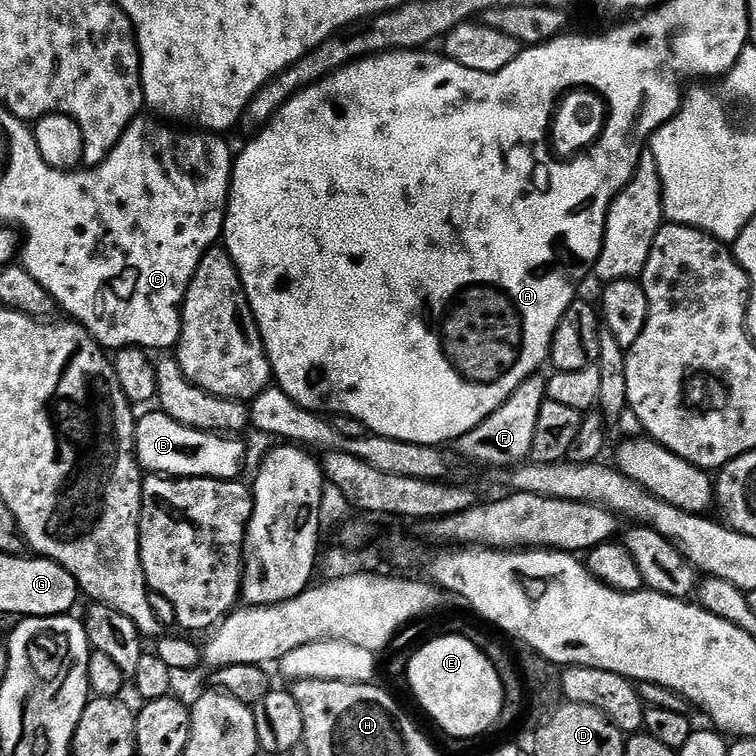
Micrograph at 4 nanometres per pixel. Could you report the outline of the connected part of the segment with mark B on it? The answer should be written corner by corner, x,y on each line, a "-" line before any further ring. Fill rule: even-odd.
153,410
136,421
136,460
145,473
169,478
211,478
213,480
235,480
244,468
243,439
232,434
219,432
203,432
190,426
182,426
182,422
174,422
174,418
165,412

